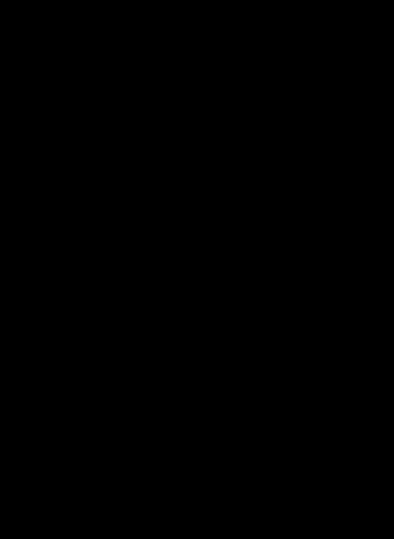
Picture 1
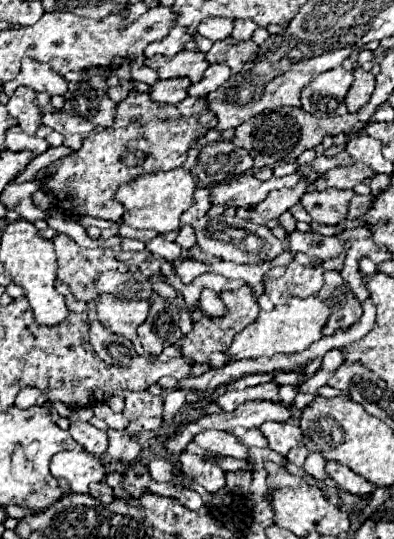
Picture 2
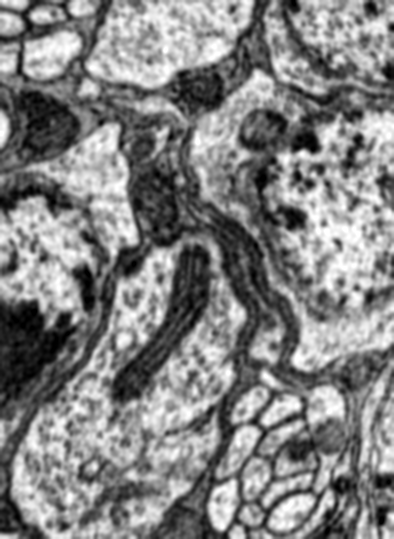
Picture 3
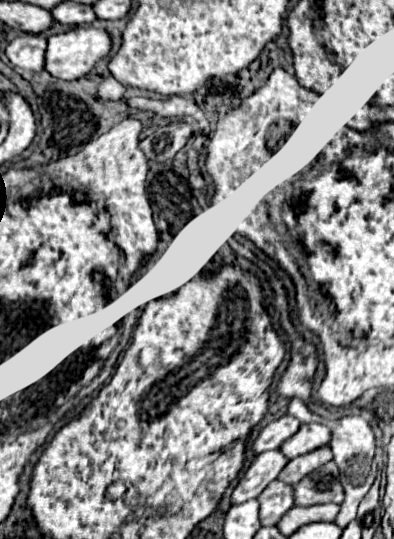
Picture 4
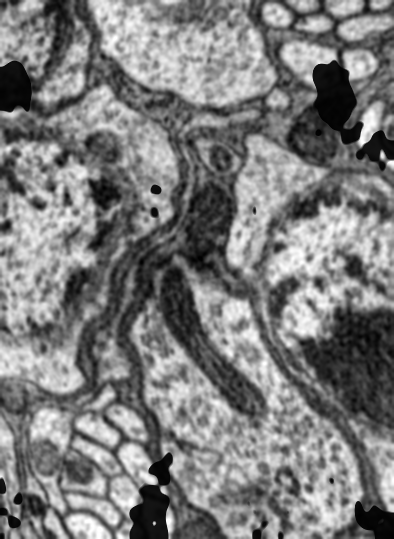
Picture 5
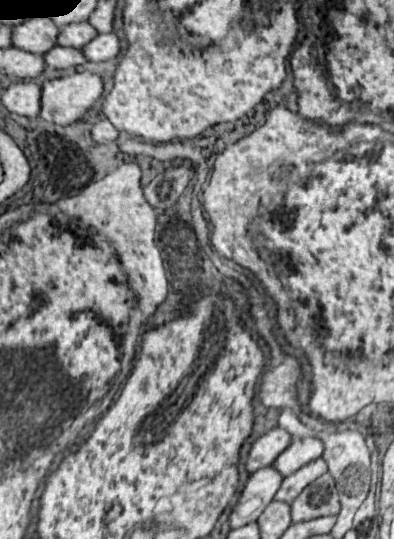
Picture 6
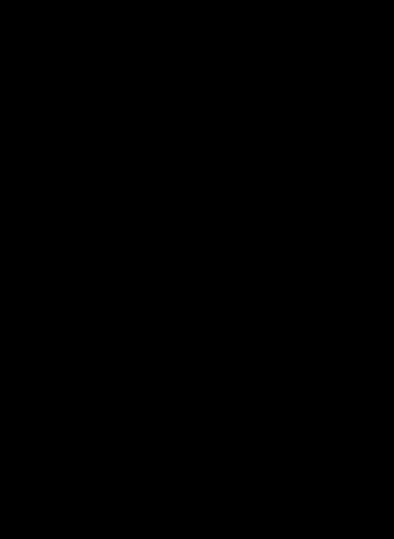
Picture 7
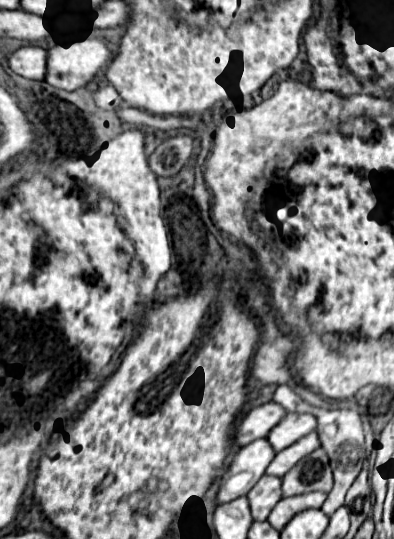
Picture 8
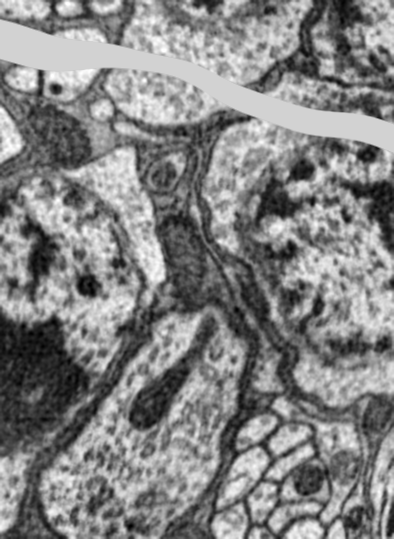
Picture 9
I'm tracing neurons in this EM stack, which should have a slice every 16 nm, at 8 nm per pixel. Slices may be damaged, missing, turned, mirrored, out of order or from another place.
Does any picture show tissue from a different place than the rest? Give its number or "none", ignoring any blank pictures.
2

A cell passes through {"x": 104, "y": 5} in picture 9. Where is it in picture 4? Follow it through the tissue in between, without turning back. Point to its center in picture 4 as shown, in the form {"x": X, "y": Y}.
{"x": 113, "y": 6}

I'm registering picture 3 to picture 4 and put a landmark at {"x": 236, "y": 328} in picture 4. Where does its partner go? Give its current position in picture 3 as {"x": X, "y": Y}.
{"x": 194, "y": 290}

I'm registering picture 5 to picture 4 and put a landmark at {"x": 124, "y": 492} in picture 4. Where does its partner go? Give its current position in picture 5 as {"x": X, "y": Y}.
{"x": 278, "y": 481}

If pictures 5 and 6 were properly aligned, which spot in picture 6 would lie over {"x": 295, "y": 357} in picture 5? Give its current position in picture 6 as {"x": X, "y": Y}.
{"x": 100, "y": 390}

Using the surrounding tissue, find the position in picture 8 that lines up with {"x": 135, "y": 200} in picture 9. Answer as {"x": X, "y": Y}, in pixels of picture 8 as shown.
{"x": 139, "y": 184}

